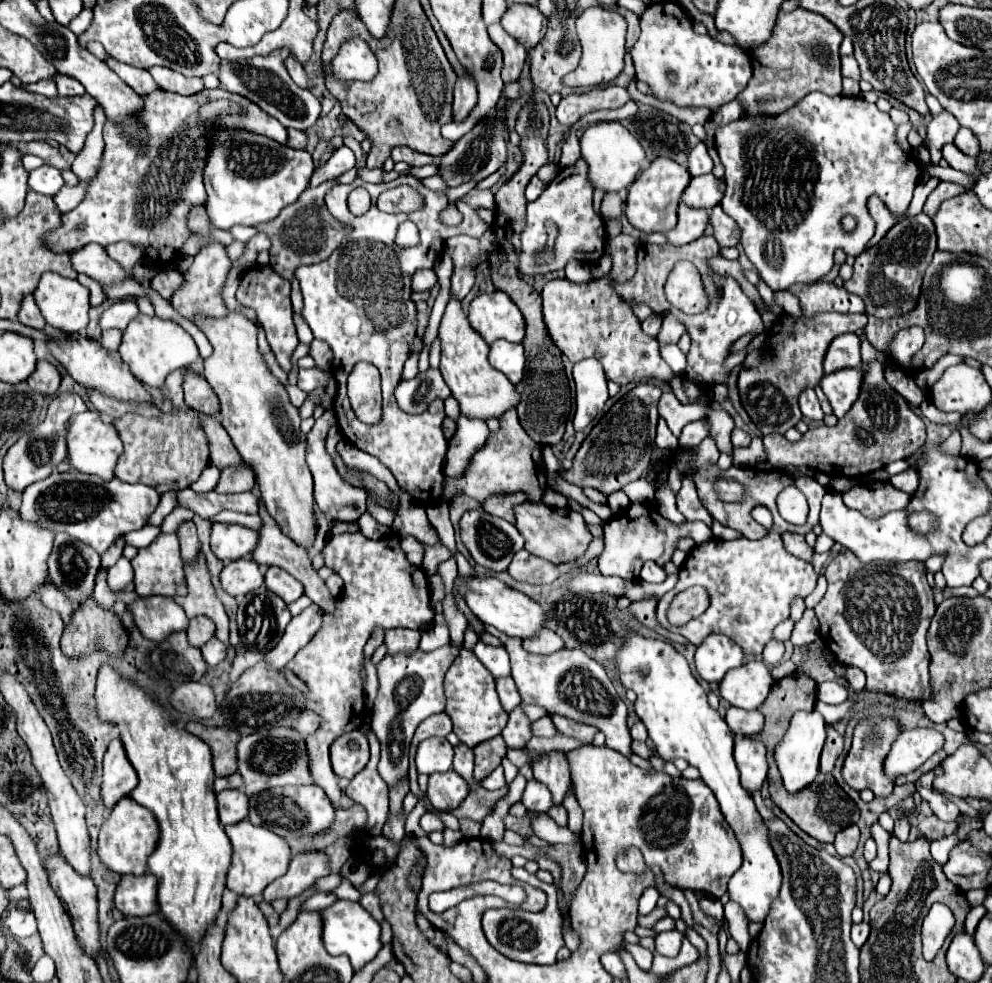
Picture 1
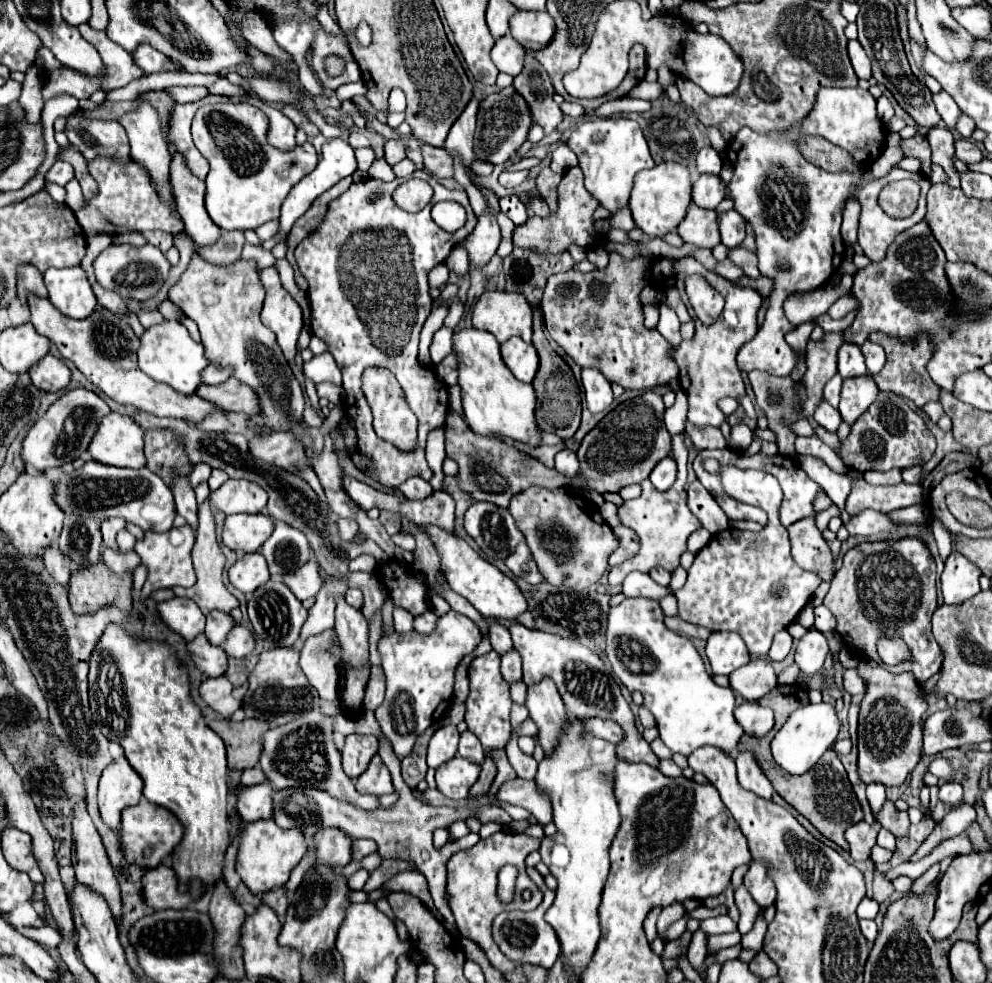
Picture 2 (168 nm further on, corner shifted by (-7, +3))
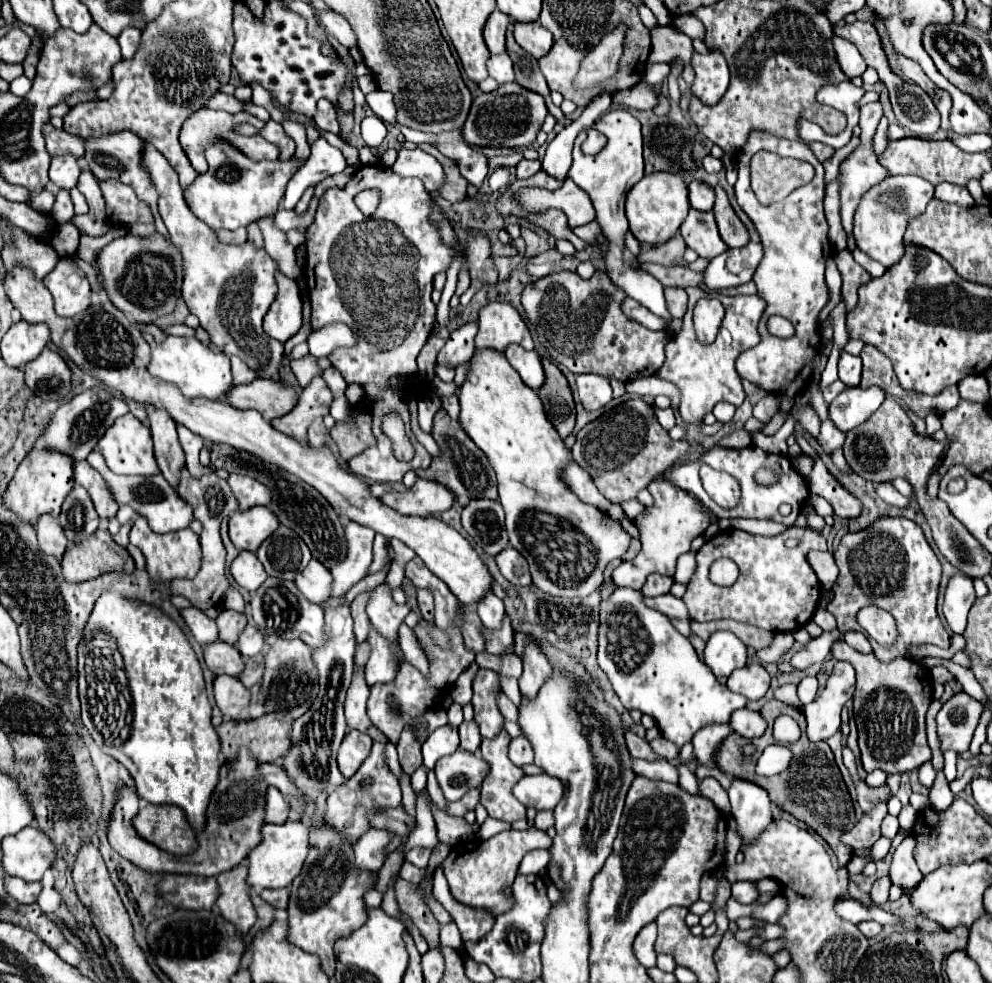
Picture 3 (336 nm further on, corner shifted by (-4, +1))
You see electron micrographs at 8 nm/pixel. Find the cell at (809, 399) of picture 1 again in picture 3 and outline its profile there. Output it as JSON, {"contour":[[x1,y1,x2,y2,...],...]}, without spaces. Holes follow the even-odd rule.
{"contour":[[826,419,826,421,822,423,822,427,820,427,818,443,822,445,822,449,824,449,828,455,832,455,836,449,840,449,840,447,844,445,844,437,846,437,846,435,844,435,840,429,836,429,832,421]]}

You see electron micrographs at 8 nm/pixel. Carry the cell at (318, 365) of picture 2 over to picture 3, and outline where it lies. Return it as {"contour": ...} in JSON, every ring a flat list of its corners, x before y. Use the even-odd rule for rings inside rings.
{"contour":[[330,323,330,325,324,325,316,331,310,333,308,337,308,347,310,347,310,353,316,355,316,357,322,357,322,355,328,355,332,353,334,349,338,347,354,347,356,345,356,335,354,331,344,325,344,323]]}

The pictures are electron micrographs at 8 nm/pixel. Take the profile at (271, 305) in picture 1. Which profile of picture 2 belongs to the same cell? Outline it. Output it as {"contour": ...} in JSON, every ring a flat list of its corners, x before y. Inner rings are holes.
{"contour":[[267,267,261,271,261,283,267,291,261,319,265,325,273,329,277,335,277,345,281,347,287,361,293,361,297,353,297,339,303,329,303,317,301,307,295,303,295,299,283,289,279,281,279,273,275,267]]}

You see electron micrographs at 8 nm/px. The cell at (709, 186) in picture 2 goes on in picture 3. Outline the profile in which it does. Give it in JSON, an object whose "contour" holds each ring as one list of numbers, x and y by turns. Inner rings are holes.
{"contour":[[692,181,688,185,690,205,698,211,712,211,714,207,714,189,702,181]]}

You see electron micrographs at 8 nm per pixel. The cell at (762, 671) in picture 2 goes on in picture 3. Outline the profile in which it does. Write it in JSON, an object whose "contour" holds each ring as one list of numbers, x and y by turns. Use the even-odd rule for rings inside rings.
{"contour":[[760,663,740,667,728,677,728,689,748,697,750,701,764,697,768,687,770,687,770,675]]}

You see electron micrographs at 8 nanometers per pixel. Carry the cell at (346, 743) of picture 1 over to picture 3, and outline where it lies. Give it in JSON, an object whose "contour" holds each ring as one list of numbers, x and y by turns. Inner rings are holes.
{"contour":[[350,731,338,751,338,769,344,777,352,777,358,767,364,763,364,759,368,757,372,747,372,739,370,735,362,733,362,731]]}

